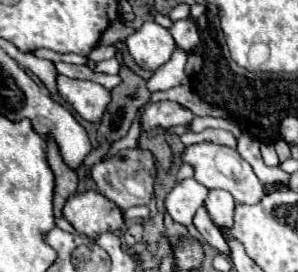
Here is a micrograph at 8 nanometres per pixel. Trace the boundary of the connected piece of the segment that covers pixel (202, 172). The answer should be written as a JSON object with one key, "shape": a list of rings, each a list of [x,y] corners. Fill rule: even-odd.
{"shape":[[[200,143],[190,145],[180,153],[182,163],[188,163],[194,169],[194,179],[202,183],[208,189],[224,189],[234,197],[236,205],[256,205],[256,201],[262,201],[264,187],[258,181],[252,167],[238,155],[236,149],[216,145],[216,143]]]}

